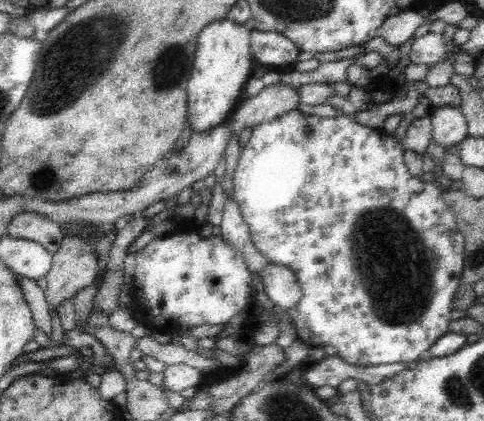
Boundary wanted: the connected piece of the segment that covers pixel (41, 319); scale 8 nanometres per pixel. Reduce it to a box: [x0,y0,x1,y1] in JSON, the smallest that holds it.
[17,277,52,337]

